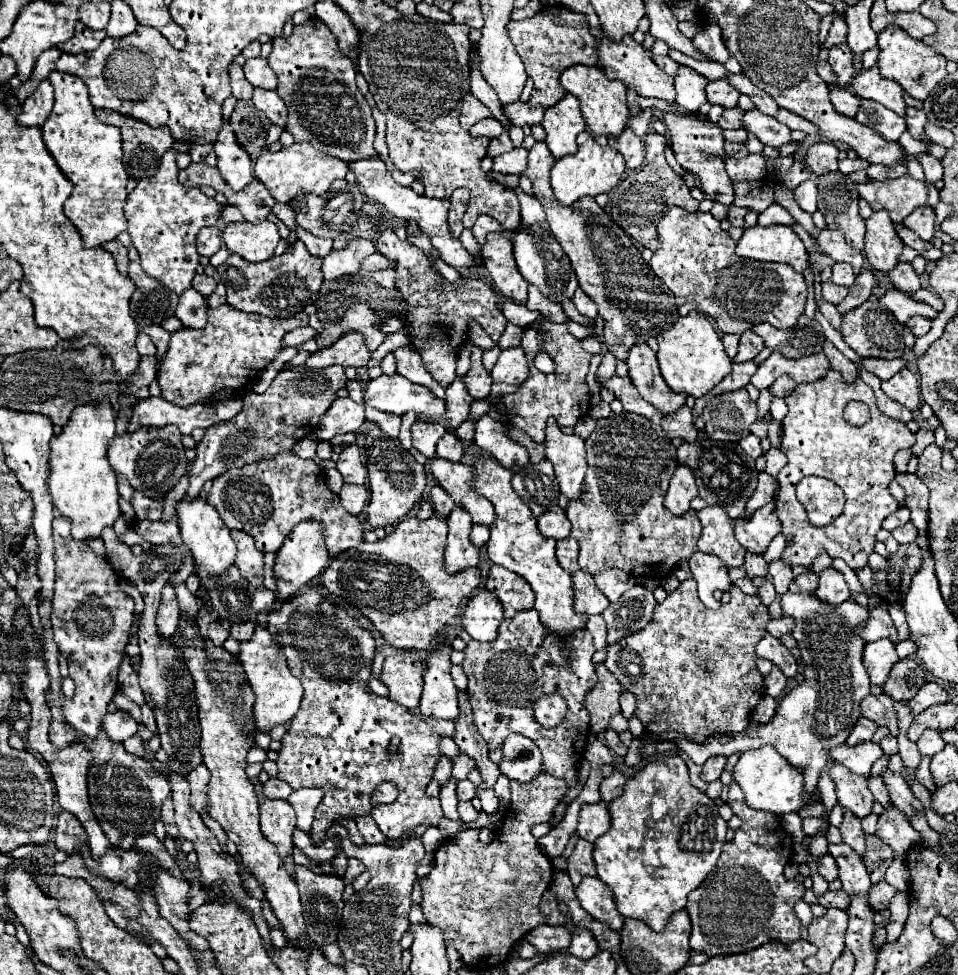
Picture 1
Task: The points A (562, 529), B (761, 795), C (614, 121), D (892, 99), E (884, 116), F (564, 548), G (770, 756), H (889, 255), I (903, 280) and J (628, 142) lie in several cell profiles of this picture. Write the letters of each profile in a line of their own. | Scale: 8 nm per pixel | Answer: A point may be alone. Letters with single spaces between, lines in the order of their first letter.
A
B G
C
D
E
F
H
I
J

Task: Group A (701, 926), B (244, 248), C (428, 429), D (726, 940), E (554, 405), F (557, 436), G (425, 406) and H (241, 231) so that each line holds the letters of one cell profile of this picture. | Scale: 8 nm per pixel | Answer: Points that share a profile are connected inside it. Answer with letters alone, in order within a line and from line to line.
A D
B H
C
E
F
G

